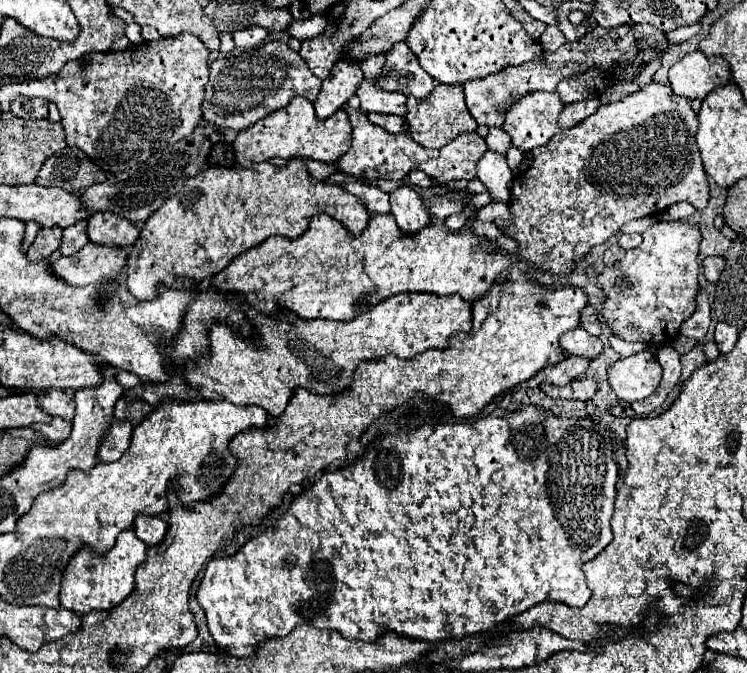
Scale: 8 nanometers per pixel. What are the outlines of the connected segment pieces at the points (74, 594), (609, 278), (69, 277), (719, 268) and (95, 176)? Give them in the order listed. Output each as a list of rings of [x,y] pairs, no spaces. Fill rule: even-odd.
[[[132,529],[122,531],[118,535],[114,549],[104,557],[94,557],[88,549],[82,549],[78,555],[74,555],[74,559],[66,567],[62,591],[60,591],[62,607],[78,615],[86,615],[90,611],[106,611],[106,609],[116,607],[118,603],[124,601],[124,597],[132,593],[136,569],[144,561],[146,561],[146,543],[142,543]]]
[[[686,219],[680,221],[658,221],[648,231],[642,233],[644,241],[626,253],[622,261],[616,265],[604,267],[604,271],[598,275],[598,285],[604,291],[604,309],[602,309],[602,321],[610,327],[614,335],[618,335],[624,341],[642,341],[650,347],[669,345],[675,338],[682,325],[692,313],[694,313],[694,297],[698,293],[698,245],[702,241],[702,233],[696,225],[690,225]],[[628,281],[630,285],[626,289],[620,289],[618,283]]]
[[[84,245],[74,257],[60,257],[50,271],[72,287],[86,287],[98,281],[122,281],[126,267],[124,249],[106,249],[104,245]]]
[[[710,257],[710,259],[704,261],[704,277],[706,277],[710,283],[716,285],[722,271],[724,271],[724,259],[722,259],[722,257]]]
[[[64,149],[58,155],[52,155],[40,169],[36,185],[60,187],[68,193],[82,195],[82,189],[88,189],[94,183],[106,181],[106,173],[98,169],[80,149]]]

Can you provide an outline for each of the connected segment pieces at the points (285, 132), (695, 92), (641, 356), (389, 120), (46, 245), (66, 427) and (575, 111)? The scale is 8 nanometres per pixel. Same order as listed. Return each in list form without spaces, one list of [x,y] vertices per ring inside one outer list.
[[[296,97],[284,109],[278,109],[266,115],[262,121],[254,123],[250,129],[240,131],[232,143],[234,157],[240,167],[250,167],[252,163],[270,161],[274,157],[292,159],[318,159],[324,163],[336,163],[350,149],[350,121],[348,113],[340,109],[326,121],[318,119],[314,113],[314,105],[306,101],[306,97]]]
[[[696,51],[680,59],[670,69],[672,91],[686,99],[704,99],[716,87],[730,83],[730,65],[722,59],[710,59]]]
[[[648,349],[616,361],[608,371],[610,387],[618,399],[642,401],[652,395],[662,379],[662,367]]]
[[[368,113],[366,115],[374,125],[380,125],[388,133],[406,133],[406,119],[404,117],[390,117],[380,113]]]
[[[54,227],[54,229],[40,229],[32,247],[28,249],[28,259],[34,257],[34,259],[46,259],[50,257],[58,245],[60,245],[60,239],[62,239],[62,229]]]
[[[54,417],[50,425],[32,425],[32,427],[34,427],[36,431],[40,431],[50,443],[60,445],[62,441],[68,439],[68,435],[70,435],[70,431],[72,431],[72,421]]]
[[[586,99],[586,101],[578,101],[574,105],[566,105],[558,117],[558,127],[560,129],[572,129],[574,125],[578,125],[580,121],[584,121],[586,117],[590,117],[592,113],[596,113],[596,109],[600,107],[600,99]]]

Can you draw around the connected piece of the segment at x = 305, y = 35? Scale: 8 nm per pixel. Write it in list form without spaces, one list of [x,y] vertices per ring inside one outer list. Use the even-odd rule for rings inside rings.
[[[312,15],[310,19],[304,21],[292,21],[286,29],[286,33],[294,39],[312,39],[316,35],[320,35],[326,29],[326,19],[322,15]]]

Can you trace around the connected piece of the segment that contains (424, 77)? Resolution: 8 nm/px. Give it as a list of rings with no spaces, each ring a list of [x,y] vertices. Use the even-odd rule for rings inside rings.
[[[404,41],[386,53],[386,77],[380,77],[378,83],[386,91],[414,95],[416,99],[426,99],[436,87],[434,79],[418,65],[418,59]]]

